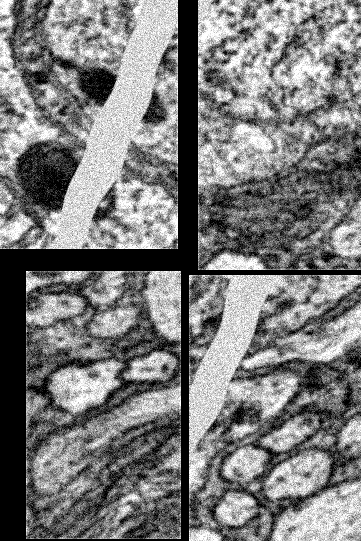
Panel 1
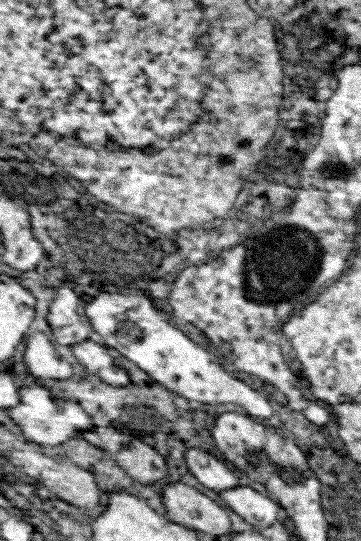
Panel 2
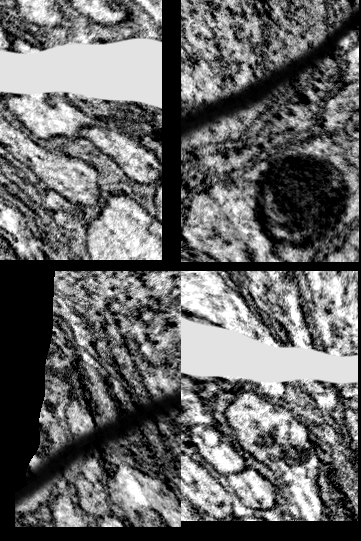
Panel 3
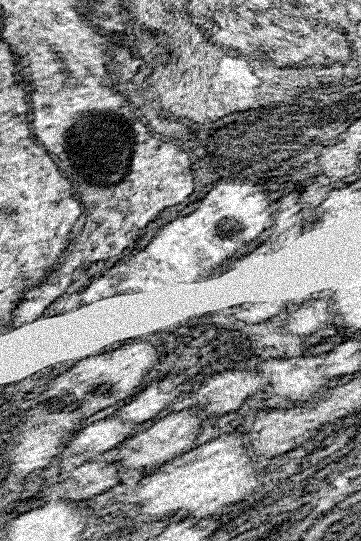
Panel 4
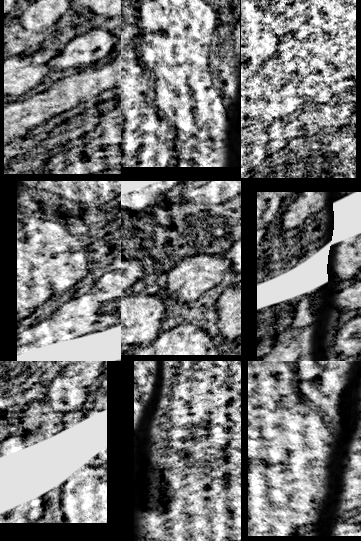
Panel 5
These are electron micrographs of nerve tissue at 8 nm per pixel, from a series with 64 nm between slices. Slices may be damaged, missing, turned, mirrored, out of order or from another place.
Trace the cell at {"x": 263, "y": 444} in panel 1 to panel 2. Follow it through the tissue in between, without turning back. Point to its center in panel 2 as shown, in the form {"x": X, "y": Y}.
{"x": 217, "y": 477}

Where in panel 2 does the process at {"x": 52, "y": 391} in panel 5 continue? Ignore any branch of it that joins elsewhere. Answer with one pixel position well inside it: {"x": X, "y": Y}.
{"x": 23, "y": 252}

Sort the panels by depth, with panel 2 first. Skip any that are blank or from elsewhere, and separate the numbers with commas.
2, 3, 4, 1, 5

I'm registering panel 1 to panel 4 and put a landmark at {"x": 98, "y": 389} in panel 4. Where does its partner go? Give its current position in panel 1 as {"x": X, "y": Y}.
{"x": 247, "y": 413}

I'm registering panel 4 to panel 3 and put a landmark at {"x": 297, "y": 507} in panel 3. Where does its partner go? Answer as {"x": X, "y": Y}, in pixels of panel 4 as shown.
{"x": 49, "y": 450}

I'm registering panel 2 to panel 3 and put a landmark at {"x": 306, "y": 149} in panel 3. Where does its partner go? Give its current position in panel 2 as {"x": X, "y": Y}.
{"x": 286, "y": 218}

